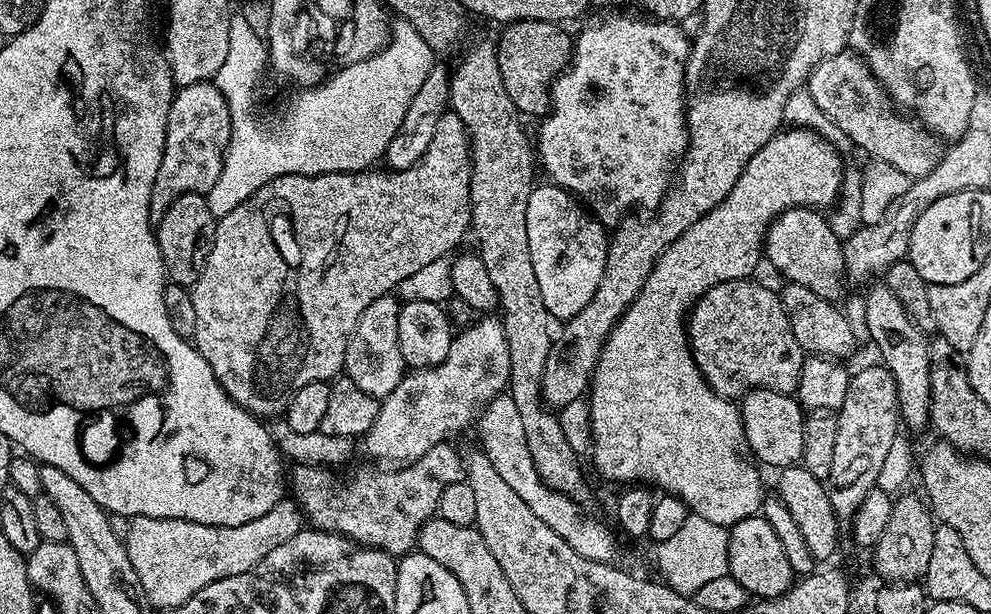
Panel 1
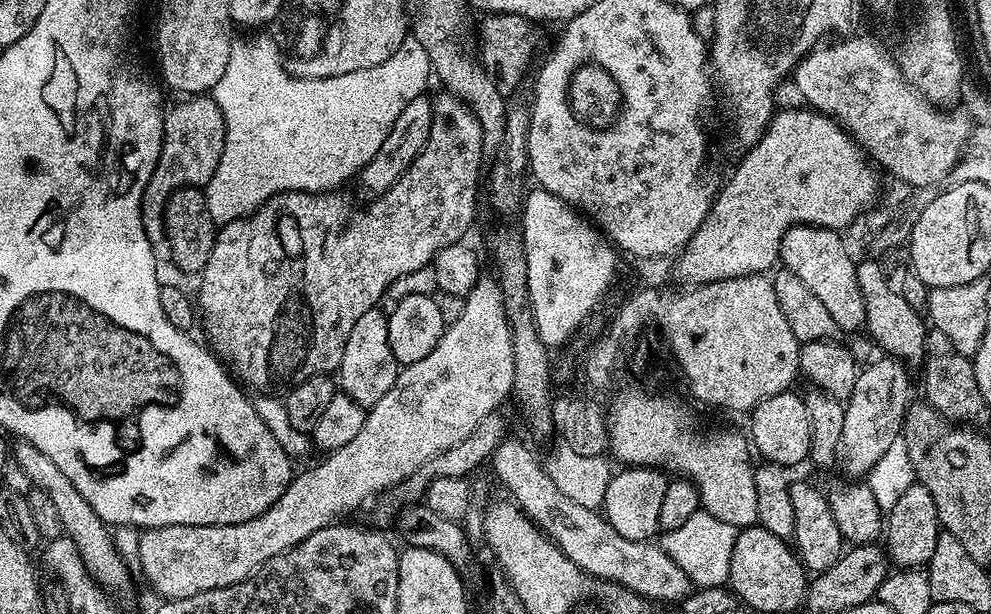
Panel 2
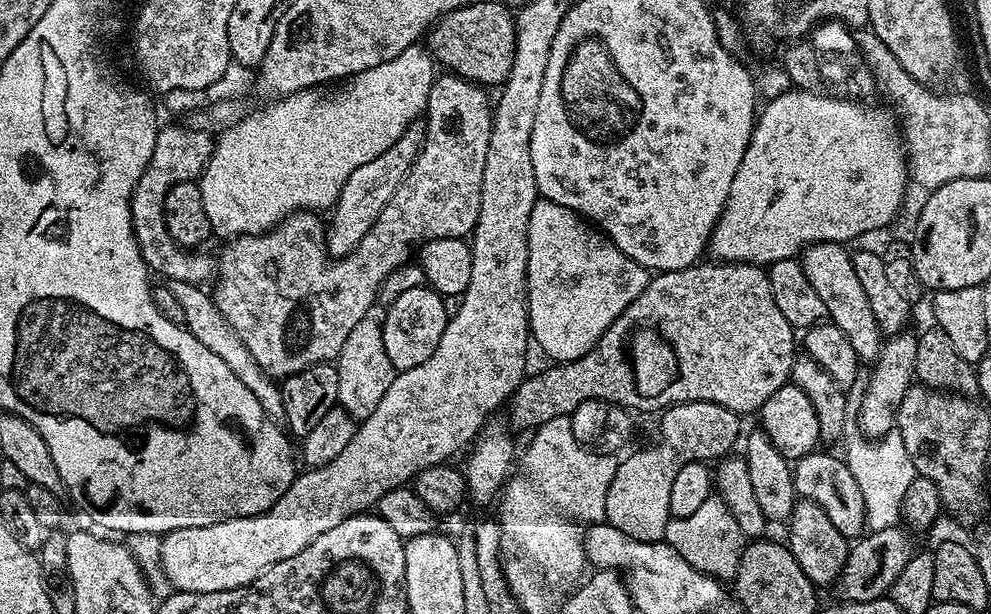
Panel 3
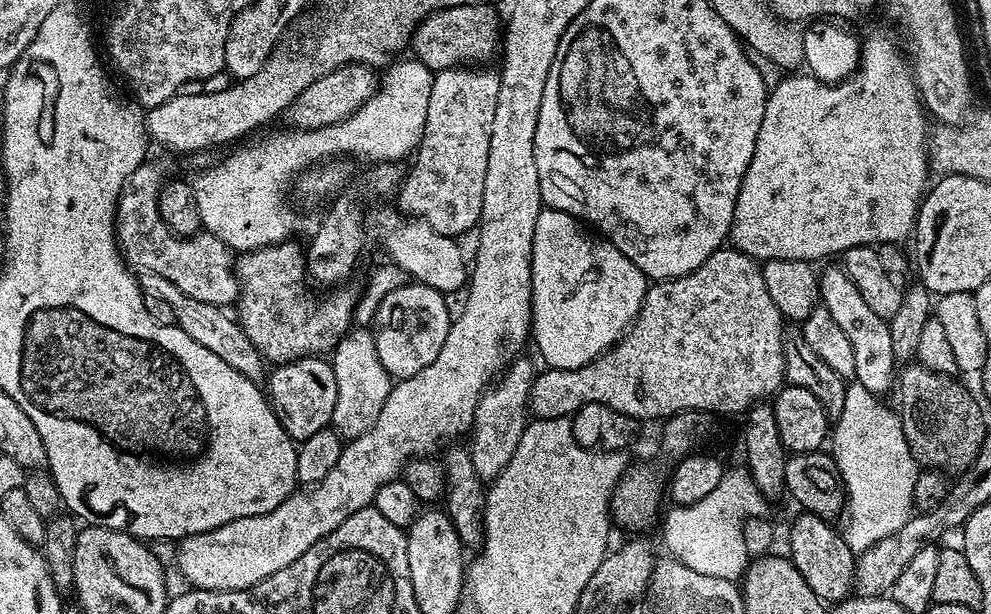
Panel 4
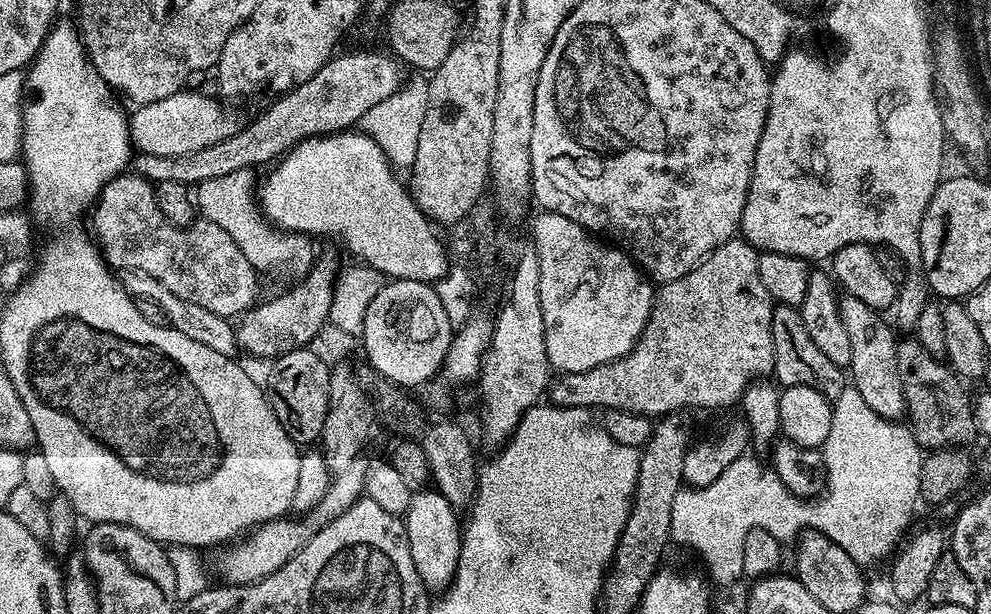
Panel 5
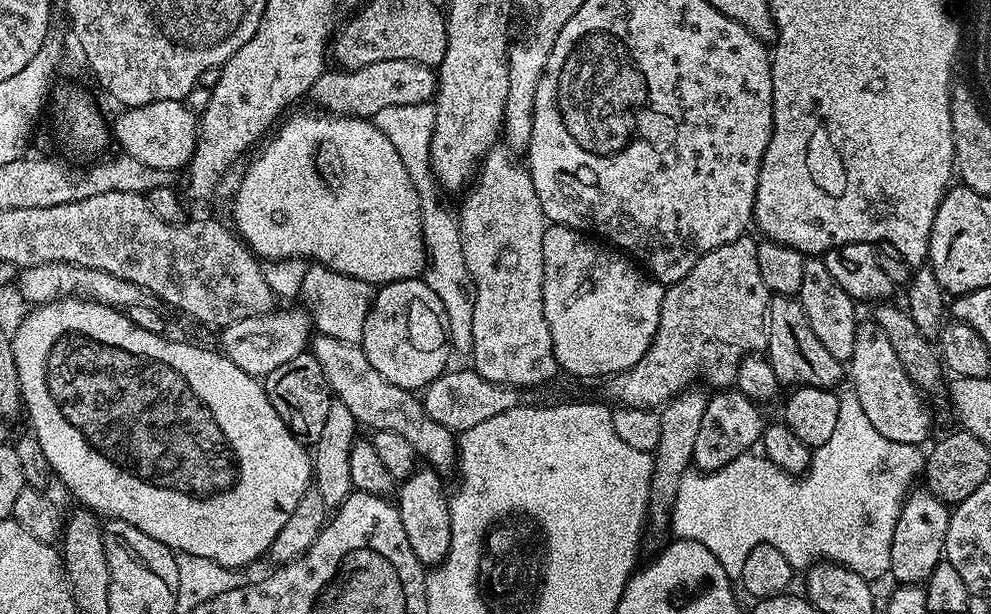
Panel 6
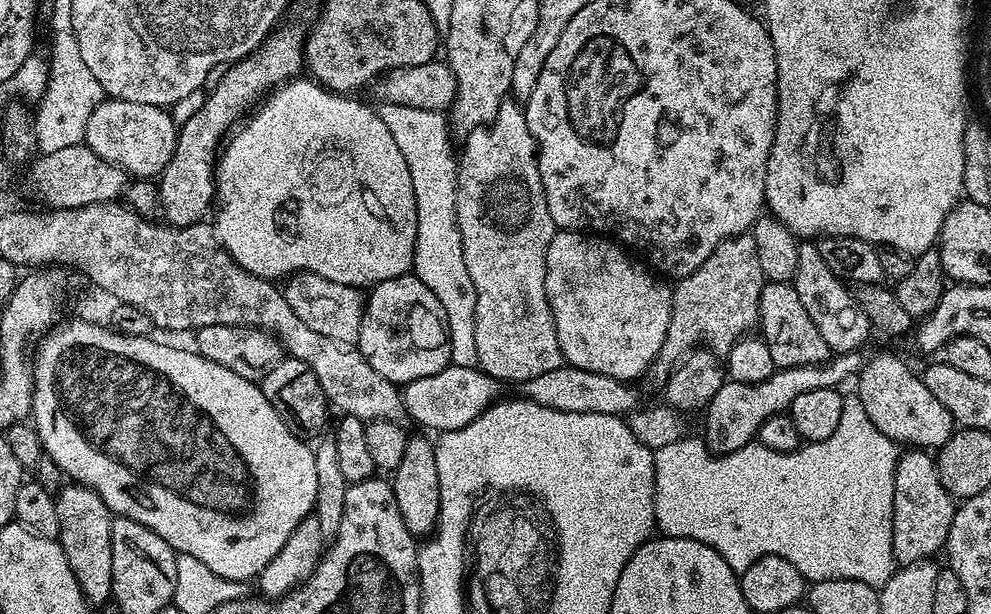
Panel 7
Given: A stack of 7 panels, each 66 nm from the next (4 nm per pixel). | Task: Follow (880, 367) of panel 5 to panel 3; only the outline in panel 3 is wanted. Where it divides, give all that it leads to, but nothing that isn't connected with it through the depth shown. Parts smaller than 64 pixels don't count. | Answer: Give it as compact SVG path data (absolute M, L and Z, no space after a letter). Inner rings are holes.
M811 244L804 249L799 262L810 286L814 286L818 298L822 298L827 319L846 334L861 362L875 361L880 355L882 333L878 318L874 318L874 310L870 310L870 301L862 290L862 282L858 282L858 274L854 274L852 252L842 244Z

